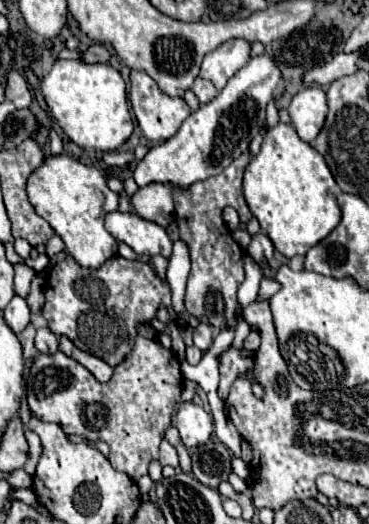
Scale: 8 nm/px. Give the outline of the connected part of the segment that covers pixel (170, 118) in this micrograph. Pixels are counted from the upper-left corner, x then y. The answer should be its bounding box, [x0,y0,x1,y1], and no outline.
[129,72,191,142]

